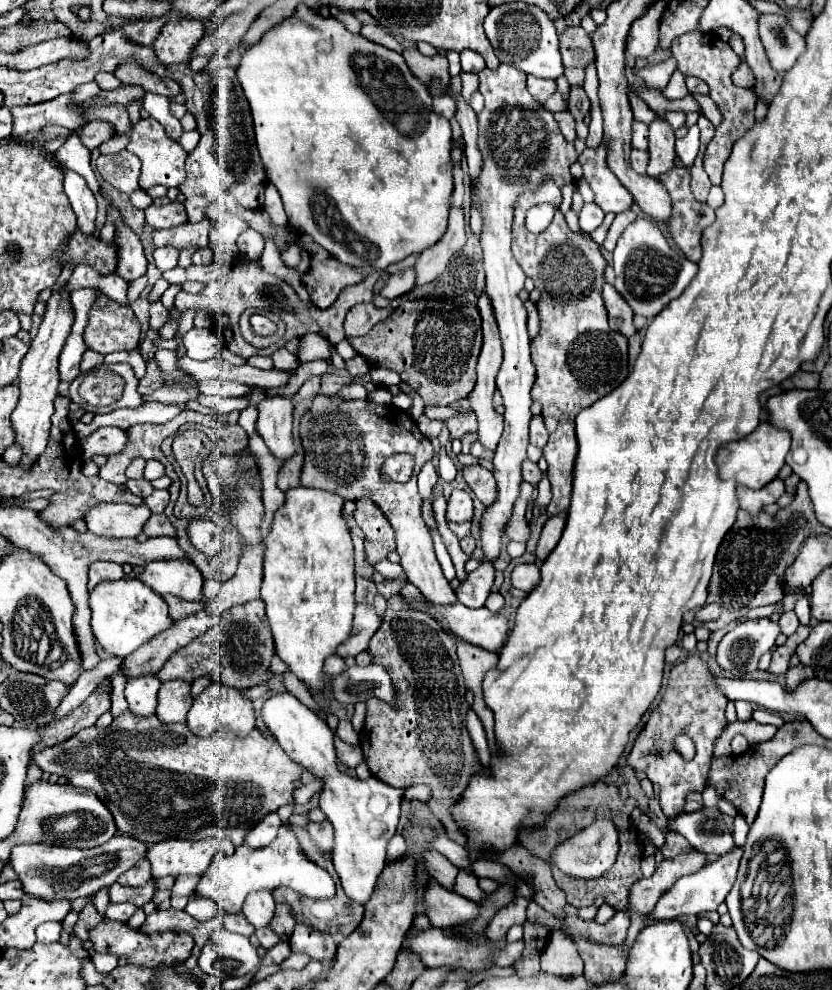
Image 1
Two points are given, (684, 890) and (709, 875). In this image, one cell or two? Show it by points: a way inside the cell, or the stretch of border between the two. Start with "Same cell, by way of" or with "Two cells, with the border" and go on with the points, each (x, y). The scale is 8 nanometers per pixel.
Same cell, by way of (696, 885)

